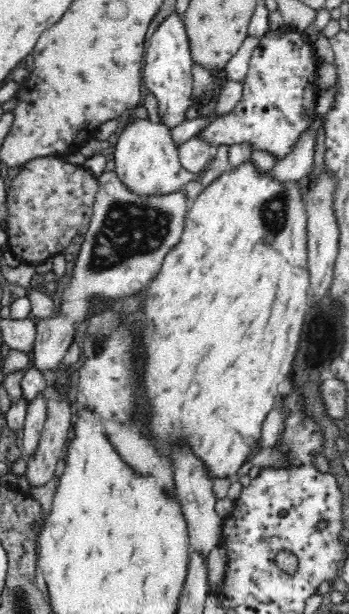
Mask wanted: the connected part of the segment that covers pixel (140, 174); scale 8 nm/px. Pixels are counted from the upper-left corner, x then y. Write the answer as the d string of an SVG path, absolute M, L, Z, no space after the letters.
M133 120L119 136L115 146L115 168L119 180L135 195L166 195L181 190L195 175L189 172L178 157L178 148L167 125L153 124L149 120Z

